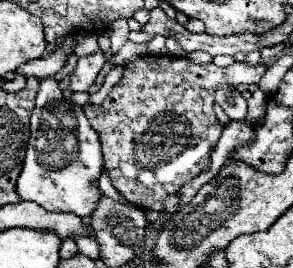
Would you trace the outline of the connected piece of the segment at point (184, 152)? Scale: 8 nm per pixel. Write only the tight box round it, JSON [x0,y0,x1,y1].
[83,55,265,211]

